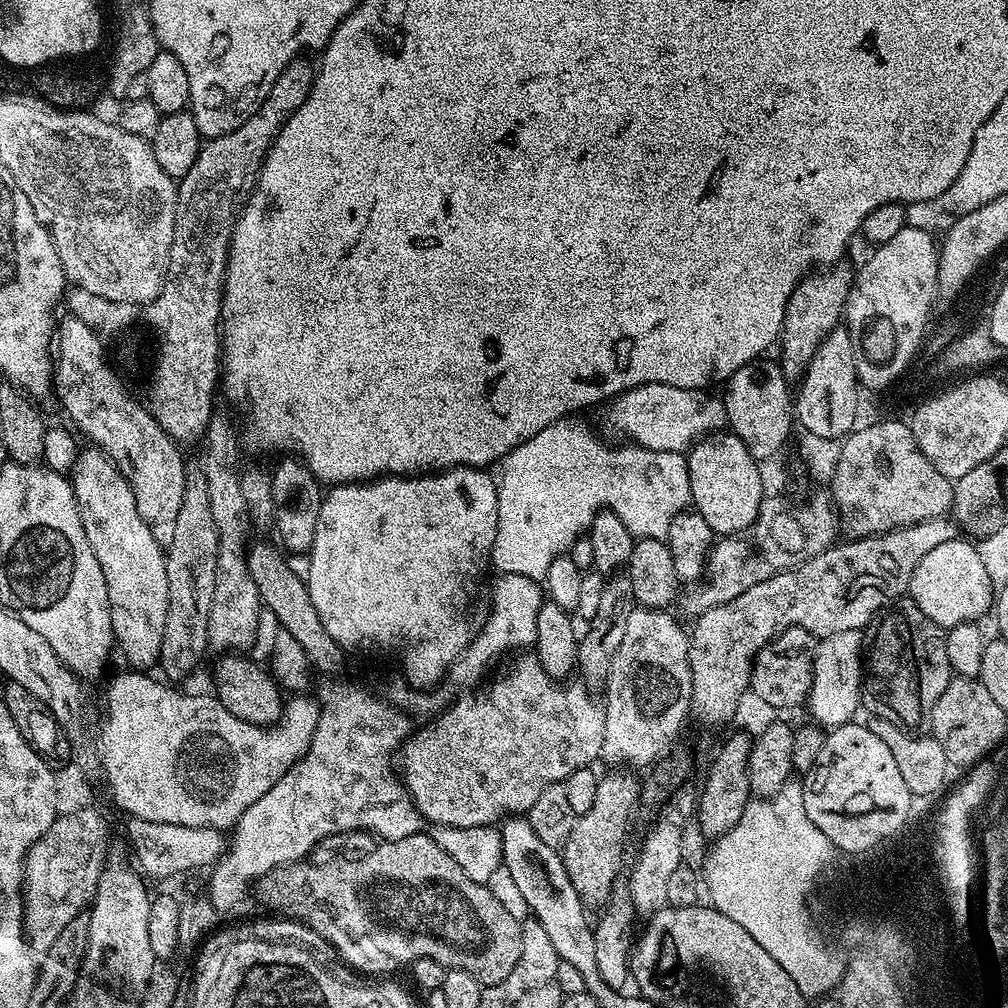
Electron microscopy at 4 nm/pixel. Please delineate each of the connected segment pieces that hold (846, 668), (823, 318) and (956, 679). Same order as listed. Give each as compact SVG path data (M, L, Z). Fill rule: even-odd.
M842 630L842 634L830 634L819 641L816 657L812 660L812 688L808 691L806 709L815 723L831 730L849 723L856 712L856 707L861 707L860 681L862 679L862 644L860 648L860 635L857 630Z
M836 268L833 272L824 272L821 276L805 275L798 281L796 289L790 294L788 305L784 308L784 327L778 337L780 357L778 363L789 381L796 382L808 371L808 364L814 358L818 346L824 341L832 329L841 323L846 312L850 272L844 268Z
M953 675L952 681L942 690L942 698L934 702L930 721L931 735L942 742L949 765L971 766L992 752L991 748L1004 736L1006 709L994 702L990 690L982 686L979 679Z

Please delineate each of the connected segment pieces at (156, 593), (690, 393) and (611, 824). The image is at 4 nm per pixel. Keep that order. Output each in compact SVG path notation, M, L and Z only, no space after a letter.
M81 451L70 471L72 493L86 530L86 542L102 566L106 578L112 634L131 667L148 670L160 659L168 609L165 549L152 536L139 516L135 496L122 473L102 451Z
M639 384L629 392L622 392L607 405L608 420L631 443L639 444L655 452L683 453L686 446L717 430L728 428L728 415L724 409L723 399L719 395L711 396L711 391L702 388L679 388L669 384Z
M612 770L608 775L600 776L597 793L594 794L593 805L586 814L577 817L574 829L571 830L570 838L564 844L561 851L562 859L565 864L565 877L569 880L575 893L582 896L590 894L606 895L615 876L616 876L616 858L624 850L624 840L628 834L628 820L630 813L634 810L634 790L628 784L624 775L618 773L621 771Z

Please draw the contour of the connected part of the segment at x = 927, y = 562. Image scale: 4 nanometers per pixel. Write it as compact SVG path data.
M957 538L942 546L934 546L934 550L930 550L930 554L926 554L926 558L922 558L912 572L910 599L945 630L955 624L979 621L979 616L994 604L994 585L990 574L986 574L979 547L963 539Z

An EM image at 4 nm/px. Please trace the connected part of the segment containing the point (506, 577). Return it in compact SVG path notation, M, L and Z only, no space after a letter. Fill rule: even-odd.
M506 572L495 577L492 584L492 613L484 620L480 633L471 637L470 643L451 665L450 676L460 684L476 684L484 676L484 663L508 652L511 648L524 650L535 645L538 610L545 603L546 596L541 585L531 576L517 572Z

